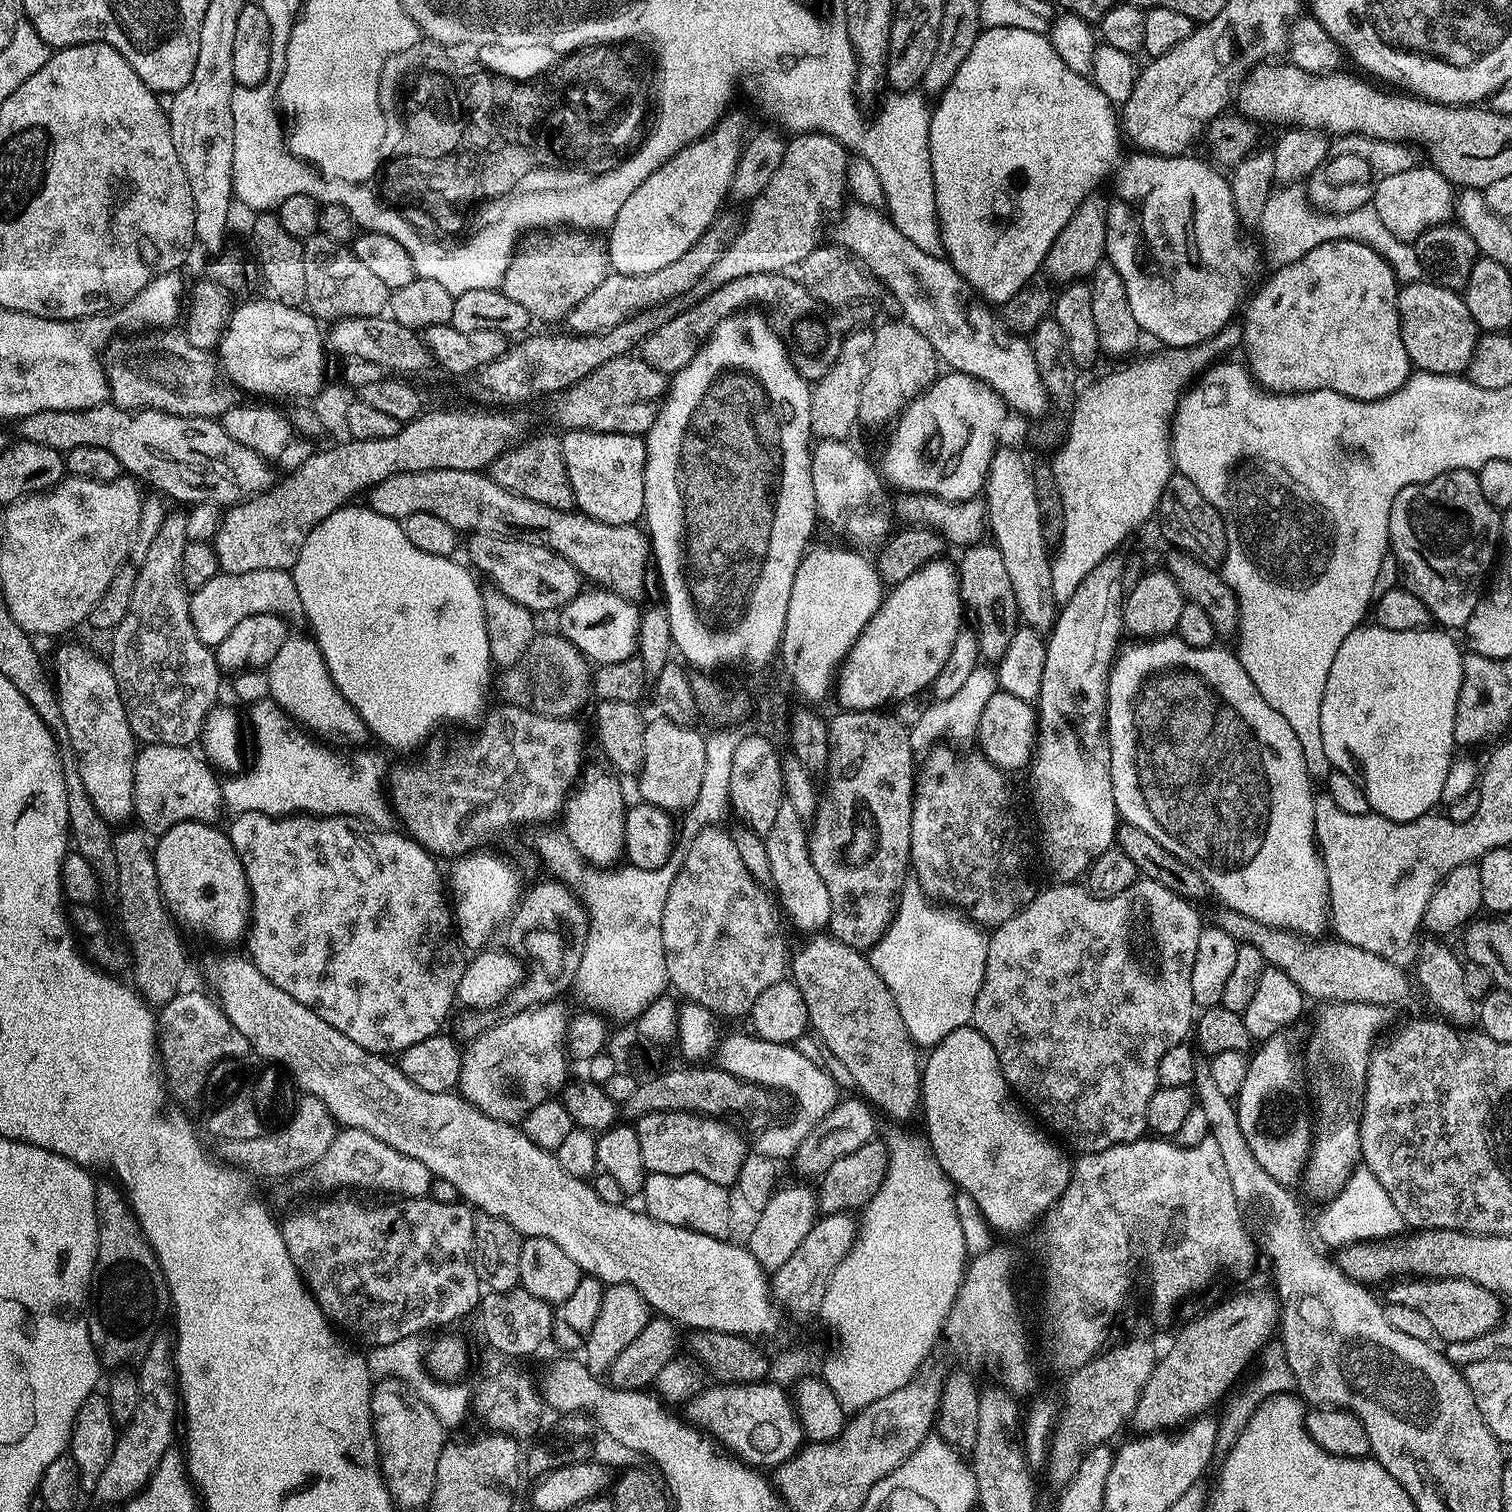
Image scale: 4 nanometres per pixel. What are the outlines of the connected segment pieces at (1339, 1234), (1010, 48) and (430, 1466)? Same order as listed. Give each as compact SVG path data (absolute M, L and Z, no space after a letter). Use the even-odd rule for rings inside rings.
M1353 1167L1347 1180L1333 1196L1336 1197L1317 1214L1316 1224L1314 1220L1314 1236L1321 1245L1329 1244L1335 1250L1343 1250L1350 1244L1384 1242L1399 1237L1396 1235L1405 1231L1402 1214L1398 1214L1394 1202L1390 1202L1390 1194L1382 1190L1382 1182L1378 1182L1378 1178L1374 1178L1368 1168Z
M984 28L978 42L970 49L970 54L962 66L958 66L958 74L946 86L946 90L939 93L940 100L931 109L930 122L930 166L934 174L934 198L940 219L940 236L944 242L944 252L949 264L955 266L958 274L971 286L977 297L985 296L992 304L1004 306L1008 300L1014 298L1023 287L1033 283L1032 276L1044 267L1044 259L1054 246L1054 238L1062 234L1066 222L1078 210L1078 206L1087 196L1097 191L1096 184L1104 180L1104 175L1112 168L1116 155L1120 152L1122 132L1118 127L1118 112L1106 94L1098 90L1098 86L1089 77L1074 74L1070 66L1054 50L1051 39L1040 30L1014 30L1013 28Z
M383 1377L373 1385L372 1418L380 1446L381 1468L392 1498L401 1508L424 1507L436 1485L438 1459L447 1443L447 1429L405 1380Z

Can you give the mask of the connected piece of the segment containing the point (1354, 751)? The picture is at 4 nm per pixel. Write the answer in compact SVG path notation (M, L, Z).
M1372 622L1346 634L1346 642L1342 642L1342 646L1338 646L1338 654L1334 654L1334 663L1330 666L1330 678L1326 678L1326 694L1322 698L1322 718L1320 719L1322 746L1326 750L1326 758L1335 771L1358 777L1360 785L1364 787L1369 809L1377 816L1385 816L1404 824L1407 820L1417 820L1419 816L1429 815L1435 809L1432 807L1435 804L1439 805L1442 801L1442 786L1446 782L1446 770L1450 770L1454 759L1454 749L1457 747L1454 742L1454 718L1464 673L1462 651L1460 652L1459 646L1447 635L1451 636L1447 631L1436 626L1414 630L1386 630Z

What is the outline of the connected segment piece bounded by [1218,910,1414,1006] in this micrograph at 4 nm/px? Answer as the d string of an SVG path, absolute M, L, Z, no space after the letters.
M1231 910L1221 911L1218 926L1230 934L1237 944L1249 944L1255 946L1262 953L1265 965L1270 968L1282 970L1282 974L1287 974L1294 986L1304 992L1309 1001L1324 1000L1334 1004L1370 1004L1381 1006L1380 1004L1400 1004L1408 995L1414 992L1414 984L1408 976L1399 967L1401 966L1395 960L1387 960L1373 952L1362 950L1358 946L1350 946L1346 942L1335 938L1317 938L1314 936L1302 936L1299 932L1291 932L1285 928L1271 928L1266 926L1266 922L1258 922L1246 914L1238 914Z

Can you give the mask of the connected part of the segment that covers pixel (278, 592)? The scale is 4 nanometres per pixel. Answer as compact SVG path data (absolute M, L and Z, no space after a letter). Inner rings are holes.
M250 570L246 574L230 574L221 572L210 578L206 586L195 589L191 593L192 620L201 641L209 646L220 644L242 622L242 618L250 618L250 614L272 612L283 616L289 622L303 617L302 598L298 598L298 586L294 586L294 578L288 570Z

